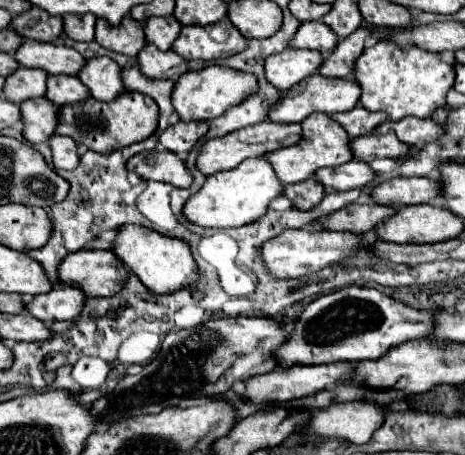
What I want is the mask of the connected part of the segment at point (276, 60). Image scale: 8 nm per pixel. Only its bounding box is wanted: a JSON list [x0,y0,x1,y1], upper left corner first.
[264,47,324,91]

